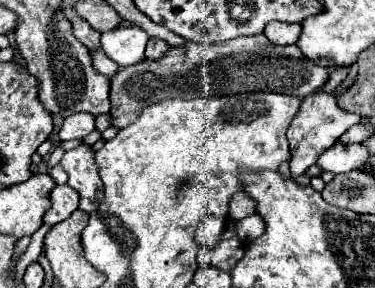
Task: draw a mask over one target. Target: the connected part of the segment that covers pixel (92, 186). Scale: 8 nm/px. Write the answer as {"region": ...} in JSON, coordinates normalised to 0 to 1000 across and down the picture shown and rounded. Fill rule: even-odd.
{"region":[[[213,497],[203,517],[176,524],[160,566],[181,601],[181,642],[213,670],[208,726],[219,726],[224,740],[256,733],[277,677],[272,677],[272,628],[261,615],[245,510]]]}

